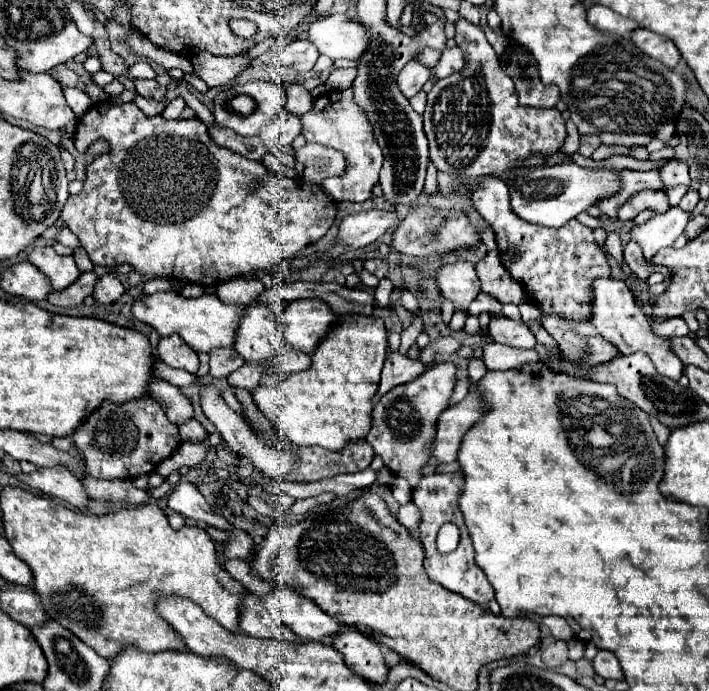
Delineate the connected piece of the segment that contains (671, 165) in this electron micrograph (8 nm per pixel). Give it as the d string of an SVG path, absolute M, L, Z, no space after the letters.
M671 160L665 166L661 166L659 176L661 176L661 182L663 182L665 188L673 188L677 184L685 184L685 186L691 184L689 168L681 160Z

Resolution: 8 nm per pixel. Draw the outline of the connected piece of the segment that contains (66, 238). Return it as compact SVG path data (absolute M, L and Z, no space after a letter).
M61 226L59 234L55 236L55 242L63 244L63 246L69 246L69 248L77 248L79 246L79 240L73 236L73 232L69 232L67 226Z

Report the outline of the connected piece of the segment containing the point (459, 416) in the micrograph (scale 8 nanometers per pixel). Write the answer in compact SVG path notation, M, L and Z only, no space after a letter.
M471 390L459 404L443 410L435 424L435 438L429 444L431 458L441 464L453 462L457 458L461 438L481 418L481 414L483 404L479 402L475 390Z

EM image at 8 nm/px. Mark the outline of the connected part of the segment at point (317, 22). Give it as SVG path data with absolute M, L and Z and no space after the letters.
M345 14L315 18L307 28L307 40L315 44L319 54L329 56L331 60L359 60L369 42L367 32L359 26L359 22L349 20Z

